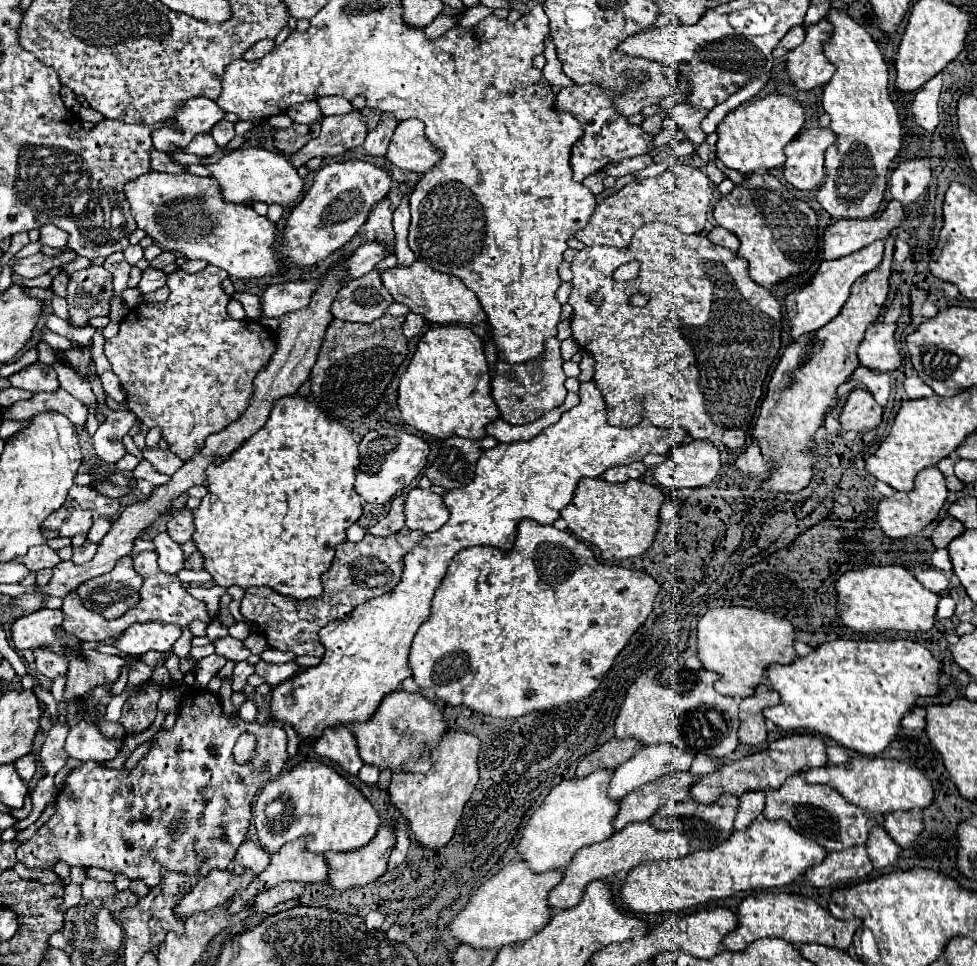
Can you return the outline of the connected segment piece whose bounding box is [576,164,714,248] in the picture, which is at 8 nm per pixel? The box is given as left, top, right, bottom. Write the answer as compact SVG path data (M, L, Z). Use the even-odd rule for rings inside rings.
M674 164L662 172L662 182L660 178L634 180L626 184L618 194L612 194L610 198L600 202L588 226L580 230L576 238L586 246L606 244L624 248L626 244L630 244L630 238L636 228L654 220L668 222L686 234L700 234L712 208L712 196L714 196L714 186L700 168Z

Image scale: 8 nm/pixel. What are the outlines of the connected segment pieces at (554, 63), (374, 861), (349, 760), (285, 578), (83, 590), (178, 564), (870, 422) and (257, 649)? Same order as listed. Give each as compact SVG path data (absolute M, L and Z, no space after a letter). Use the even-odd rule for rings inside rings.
M549 35L546 39L543 52L543 55L546 56L546 66L542 68L542 74L544 74L544 78L548 80L548 84L552 84L552 86L560 86L560 88L572 86L574 82L572 82L572 78L568 78L568 76L562 72L562 64L560 64L560 60L557 58L555 49L555 44Z
M382 820L374 840L362 848L350 852L326 852L330 864L328 882L336 890L348 890L352 886L368 884L386 872L388 856L396 840L394 820Z
M348 726L326 728L322 736L314 740L314 750L322 758L338 762L350 774L358 774L360 766L364 764L358 756L354 734L348 730Z
M290 394L284 396L280 400L274 402L272 412L266 420L266 424L254 434L250 436L250 440L246 440L238 450L234 450L230 456L222 458L220 464L210 464L206 468L206 488L208 488L208 496L202 498L200 506L194 510L194 536L192 540L196 542L198 550L202 552L204 560L206 560L206 570L212 574L214 582L218 586L242 586L242 588L250 588L250 586L270 586L274 588L278 594L282 596L292 596L298 600L306 600L306 598L314 598L322 594L322 584L320 584L320 576L328 570L332 558L334 558L334 548L336 544L340 544L346 538L346 528L350 524L354 524L360 514L362 514L362 498L358 494L354 494L354 468L360 462L360 452L358 452L358 440L354 438L352 430L348 430L342 422L338 420L330 420L322 408L318 408L318 404L314 404L310 400L310 396L300 396L300 394Z
M124 556L122 560L118 560L118 564L110 572L80 584L76 588L76 592L82 598L86 608L90 608L94 612L100 612L106 620L114 620L114 618L122 616L122 612L126 612L126 608L138 604L138 590L140 590L140 586L142 586L142 576L134 572L132 556Z
M160 532L158 536L154 536L154 546L158 552L158 566L162 568L162 572L168 574L176 574L178 570L182 570L182 562L184 562L184 552L180 550L180 544L174 542L170 538L168 532Z
M856 388L850 392L846 398L846 404L838 416L842 430L854 430L854 432L864 432L872 430L880 424L882 420L882 406L874 402L874 398L862 390Z
M256 632L256 634L250 634L246 640L244 640L244 644L250 648L250 652L252 654L262 654L264 650L266 650L266 640L264 640L264 636L260 634L260 632Z

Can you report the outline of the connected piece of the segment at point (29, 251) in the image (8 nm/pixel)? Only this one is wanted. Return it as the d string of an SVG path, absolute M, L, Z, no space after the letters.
M39 241L26 244L26 246L24 246L24 248L22 248L22 250L16 254L16 256L12 256L12 258L10 258L10 262L8 262L8 264L10 264L10 268L16 264L16 260L20 260L20 258L24 258L24 256L38 254L38 252L40 252L40 246L42 246L42 244L40 244Z

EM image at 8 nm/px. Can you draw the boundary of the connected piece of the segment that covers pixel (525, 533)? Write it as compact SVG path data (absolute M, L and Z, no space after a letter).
M522 520L518 524L514 546L508 552L502 548L494 548L494 546L470 546L470 548L460 550L452 558L442 584L434 592L432 610L428 616L430 620L426 620L420 626L418 634L414 636L410 658L408 658L412 676L420 688L430 688L438 700L452 704L452 706L464 704L480 714L488 714L488 716L496 716L496 718L516 718L516 716L522 716L522 714L534 712L534 710L546 710L552 706L562 706L568 702L588 698L594 692L594 688L598 688L598 684L610 670L610 666L616 660L616 656L620 654L620 650L630 642L632 634L652 612L652 604L654 604L654 598L658 592L660 592L660 586L650 574L600 562L600 560L596 560L594 552L582 540L578 540L574 534L556 530L552 524L540 524L536 520Z

